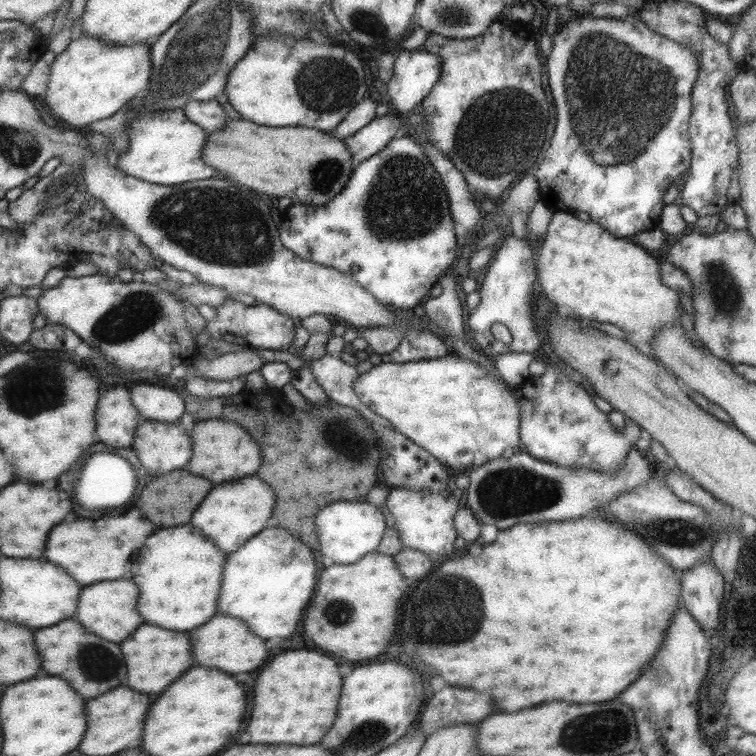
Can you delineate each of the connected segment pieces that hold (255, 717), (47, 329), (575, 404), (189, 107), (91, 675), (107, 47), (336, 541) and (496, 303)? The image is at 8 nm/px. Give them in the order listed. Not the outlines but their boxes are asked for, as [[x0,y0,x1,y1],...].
[[248,650,342,744],[29,323,82,355],[518,364,641,470],[183,99,229,133],[36,618,126,700],[40,33,152,132],[316,501,387,564],[467,232,546,357]]

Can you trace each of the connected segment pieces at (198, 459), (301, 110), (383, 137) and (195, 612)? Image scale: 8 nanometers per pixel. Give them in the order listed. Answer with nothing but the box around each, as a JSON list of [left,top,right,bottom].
[[188,419,263,484],[224,32,367,133],[343,112,402,166],[132,524,228,632]]

